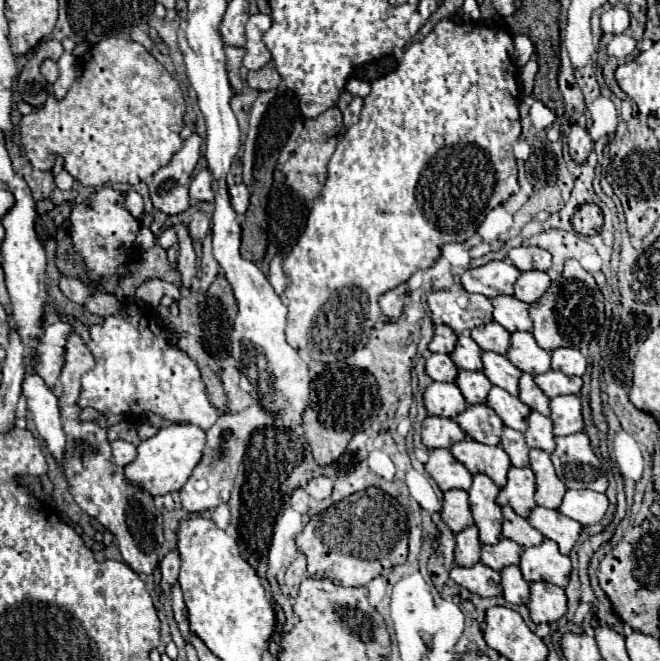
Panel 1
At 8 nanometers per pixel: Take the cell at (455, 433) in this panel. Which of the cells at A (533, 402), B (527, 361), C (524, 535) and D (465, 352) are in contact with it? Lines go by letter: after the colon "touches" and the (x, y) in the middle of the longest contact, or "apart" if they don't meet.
A: apart
B: apart
C: apart
D: apart

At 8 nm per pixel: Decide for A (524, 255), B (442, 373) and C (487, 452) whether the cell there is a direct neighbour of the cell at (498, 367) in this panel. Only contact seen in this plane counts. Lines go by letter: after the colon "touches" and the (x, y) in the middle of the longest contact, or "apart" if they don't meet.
A: apart
B: apart
C: apart

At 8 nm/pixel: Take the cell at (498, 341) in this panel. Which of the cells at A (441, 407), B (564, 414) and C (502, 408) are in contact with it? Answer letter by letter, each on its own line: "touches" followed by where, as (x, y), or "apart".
A: apart
B: apart
C: apart

